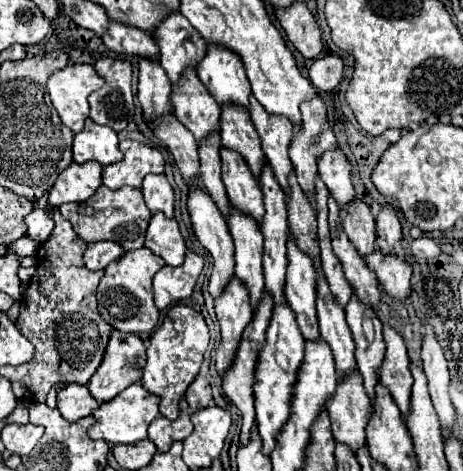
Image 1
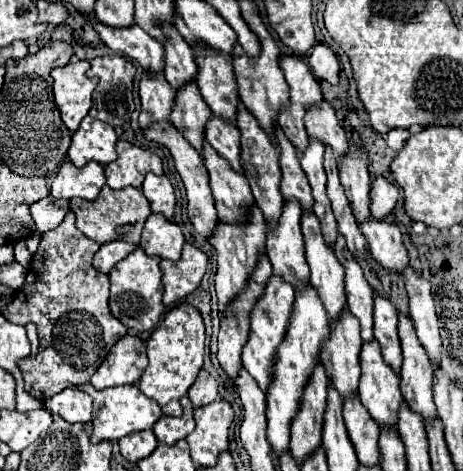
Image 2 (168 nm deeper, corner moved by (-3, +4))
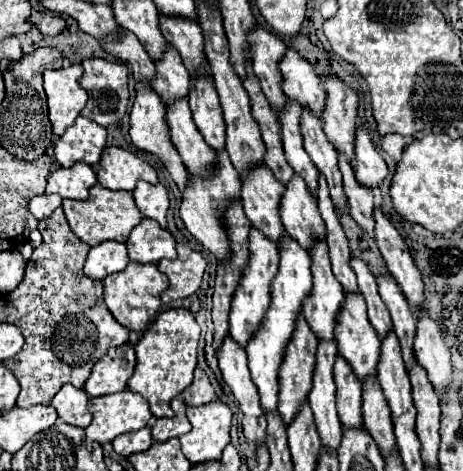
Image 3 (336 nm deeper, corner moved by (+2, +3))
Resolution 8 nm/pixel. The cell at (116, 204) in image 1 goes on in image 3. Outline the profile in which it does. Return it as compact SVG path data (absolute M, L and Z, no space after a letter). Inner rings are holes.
M96 183L90 189L90 197L84 201L72 201L72 199L64 199L62 201L66 219L70 223L70 229L90 247L102 243L102 241L120 241L126 243L130 231L142 221L140 211L136 209L134 197L128 191L110 191L106 187L102 187L100 183Z

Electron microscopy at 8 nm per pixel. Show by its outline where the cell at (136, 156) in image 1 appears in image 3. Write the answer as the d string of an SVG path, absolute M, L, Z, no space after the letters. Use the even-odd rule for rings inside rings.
M106 147L102 151L100 163L96 167L96 175L100 185L114 191L116 189L132 191L140 179L152 185L158 183L158 177L152 165L148 165L134 153L124 151L120 147Z

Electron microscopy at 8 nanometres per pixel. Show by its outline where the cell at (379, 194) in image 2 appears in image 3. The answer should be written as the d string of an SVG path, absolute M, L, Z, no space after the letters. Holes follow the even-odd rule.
M358 125L356 129L356 139L354 139L354 171L356 171L356 179L362 185L368 185L370 189L376 189L388 169L386 169L386 161L382 159L382 155L376 151L368 131L364 129L364 125Z

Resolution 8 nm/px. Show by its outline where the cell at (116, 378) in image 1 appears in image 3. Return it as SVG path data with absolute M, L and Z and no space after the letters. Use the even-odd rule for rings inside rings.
M126 343L116 349L108 349L108 353L94 365L92 375L84 385L84 391L90 397L102 397L124 391L128 379L134 373L134 367L136 357L132 345Z

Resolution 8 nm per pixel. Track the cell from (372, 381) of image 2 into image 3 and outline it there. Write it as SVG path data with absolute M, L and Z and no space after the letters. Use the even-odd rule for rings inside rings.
M344 291L344 303L336 315L336 325L334 325L334 337L338 345L338 353L346 357L346 361L352 365L356 377L362 381L366 377L376 375L376 361L380 357L380 337L376 335L374 327L368 321L366 315L366 303L360 291Z

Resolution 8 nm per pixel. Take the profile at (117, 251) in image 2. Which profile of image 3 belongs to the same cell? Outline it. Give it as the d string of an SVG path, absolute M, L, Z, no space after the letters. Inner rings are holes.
M108 241L108 243L100 243L90 249L86 265L84 265L84 273L90 279L102 281L104 277L108 277L112 273L122 271L128 263L130 263L130 259L126 253L126 245Z

